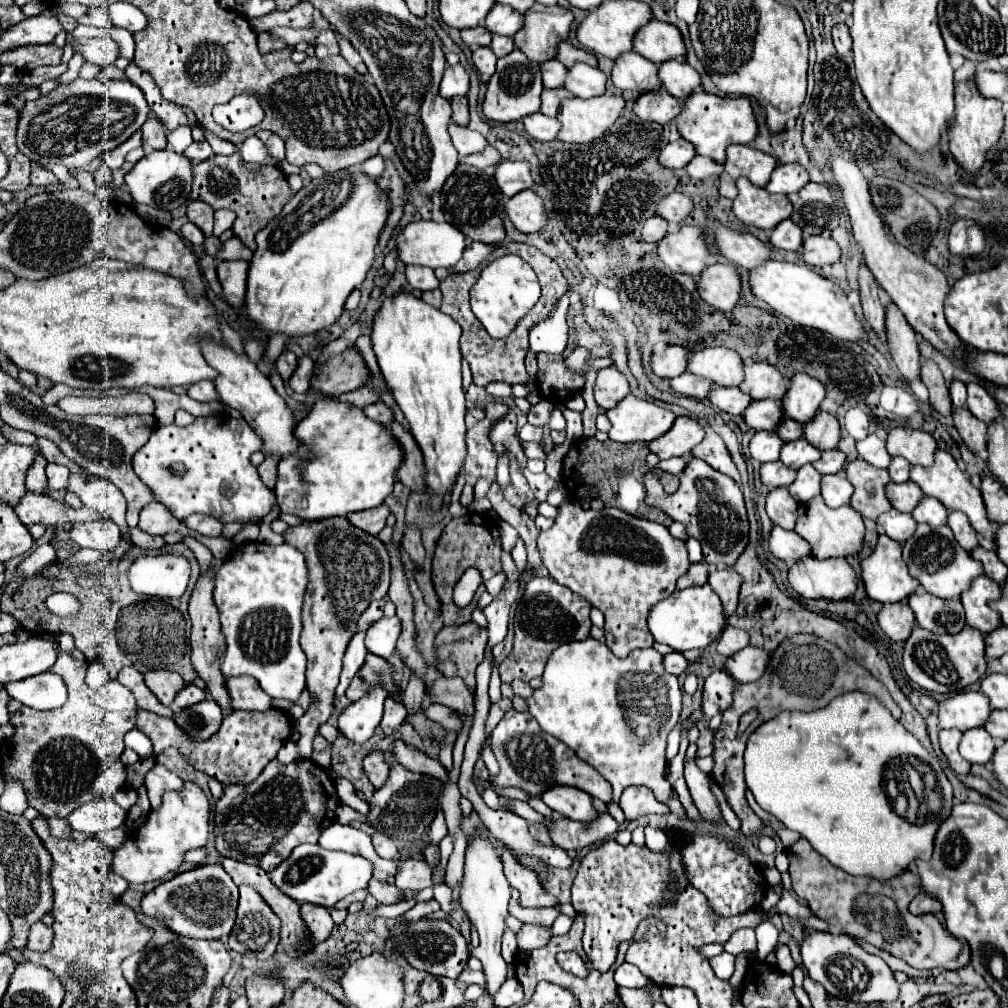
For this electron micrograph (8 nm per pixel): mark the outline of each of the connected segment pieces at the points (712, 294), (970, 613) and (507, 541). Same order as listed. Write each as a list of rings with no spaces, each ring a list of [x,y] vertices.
[[[716,263],[702,271],[696,289],[708,305],[720,311],[732,311],[740,299],[740,277],[732,265]]]
[[[980,575],[972,581],[972,585],[962,593],[962,605],[966,611],[966,623],[982,633],[988,633],[1000,625],[1000,615],[994,611],[988,601],[998,599],[1000,585]]]
[[[500,521],[500,539],[502,539],[502,549],[512,553],[514,545],[518,541],[518,533],[506,521]]]

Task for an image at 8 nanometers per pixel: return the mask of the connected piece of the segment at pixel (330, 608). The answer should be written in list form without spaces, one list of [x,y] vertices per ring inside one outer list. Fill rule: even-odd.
[[[344,517],[328,521],[306,521],[300,527],[290,527],[284,533],[288,545],[298,547],[310,569],[310,589],[306,591],[306,603],[302,609],[302,637],[300,645],[308,657],[306,689],[310,691],[310,707],[294,723],[300,731],[298,753],[304,759],[312,757],[312,739],[320,723],[326,723],[334,713],[334,689],[342,669],[346,645],[356,629],[356,621],[362,611],[374,601],[384,599],[390,587],[390,561],[384,543],[358,531]]]

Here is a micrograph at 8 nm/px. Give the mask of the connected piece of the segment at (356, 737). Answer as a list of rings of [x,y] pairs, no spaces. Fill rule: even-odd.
[[[380,681],[380,683],[374,683],[362,699],[358,699],[356,703],[350,703],[344,709],[344,713],[338,717],[338,729],[344,733],[344,737],[356,743],[364,743],[366,739],[370,739],[382,719],[384,699],[388,695],[390,691]]]

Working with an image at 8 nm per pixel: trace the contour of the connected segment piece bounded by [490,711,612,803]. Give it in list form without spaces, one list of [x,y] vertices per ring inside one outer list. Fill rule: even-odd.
[[[508,711],[502,721],[496,725],[490,737],[490,747],[492,753],[500,765],[500,773],[490,777],[492,785],[498,787],[518,787],[526,791],[530,797],[538,797],[544,791],[556,787],[556,785],[568,785],[576,787],[580,791],[586,791],[588,795],[610,803],[612,797],[612,787],[610,783],[598,775],[588,763],[578,759],[578,755],[566,747],[562,741],[554,739],[546,731],[540,729],[540,725],[528,715],[528,713],[518,713],[518,711]],[[512,751],[512,753],[508,753]],[[516,755],[516,759],[514,759]]]

